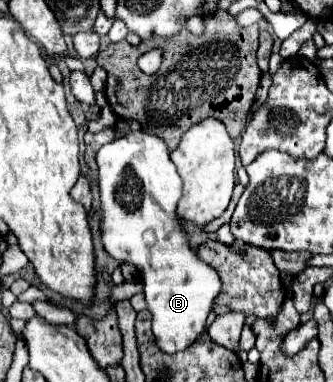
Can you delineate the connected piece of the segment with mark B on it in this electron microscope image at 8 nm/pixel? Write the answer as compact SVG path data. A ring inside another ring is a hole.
M132 131L104 147L100 147L100 151L96 153L96 163L98 163L98 189L100 189L100 239L102 239L102 247L104 251L118 263L130 263L138 269L140 273L140 279L144 283L144 295L146 295L146 309L152 313L152 333L156 337L156 345L160 347L160 351L164 353L178 353L178 351L184 351L186 347L190 347L200 335L206 333L206 319L208 319L208 311L212 309L214 305L214 299L218 297L220 293L220 277L216 275L216 271L198 259L196 251L190 247L190 241L188 241L188 233L184 231L182 227L182 219L180 215L176 213L176 205L178 205L178 199L182 195L182 181L180 181L180 175L176 173L176 167L174 163L170 161L170 153L168 153L168 147L166 143L160 139L160 137L154 137L154 135L148 135L148 133L142 133L142 131Z

